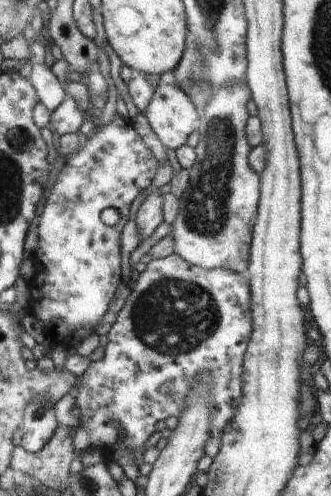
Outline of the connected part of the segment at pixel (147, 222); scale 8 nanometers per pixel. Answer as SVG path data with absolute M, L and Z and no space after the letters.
M159 188L146 196L139 208L136 220L139 233L142 235L141 241L154 235L156 229L166 221L164 213L165 203L166 196L160 193Z

